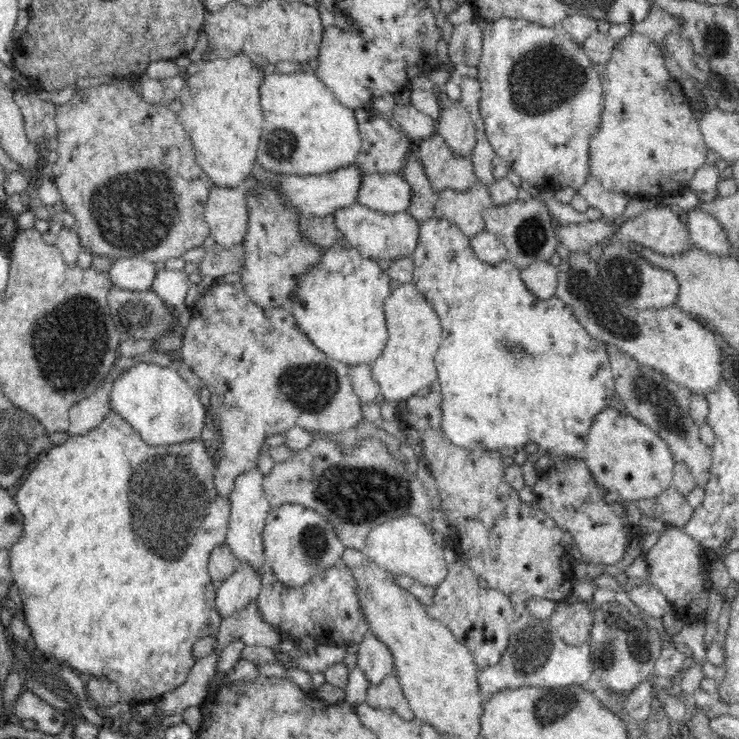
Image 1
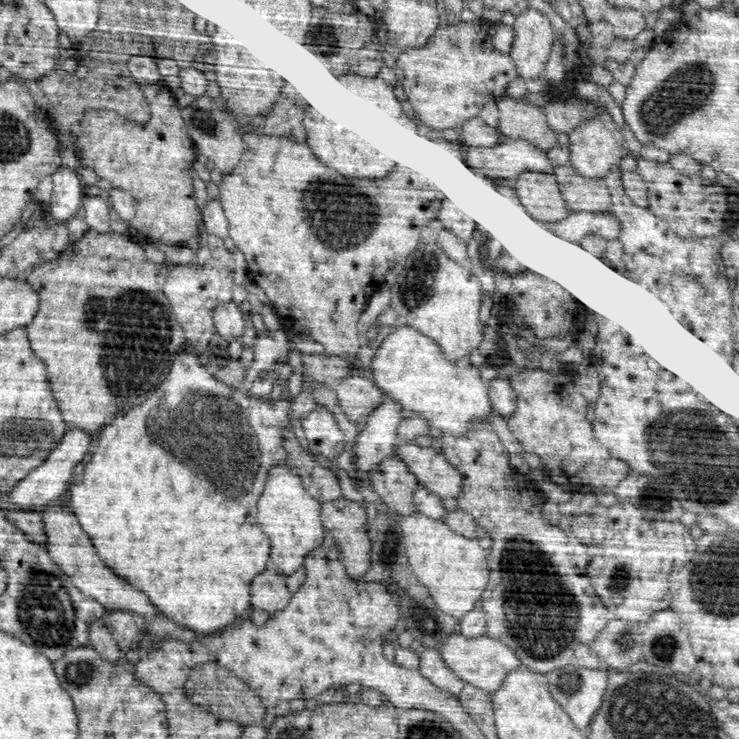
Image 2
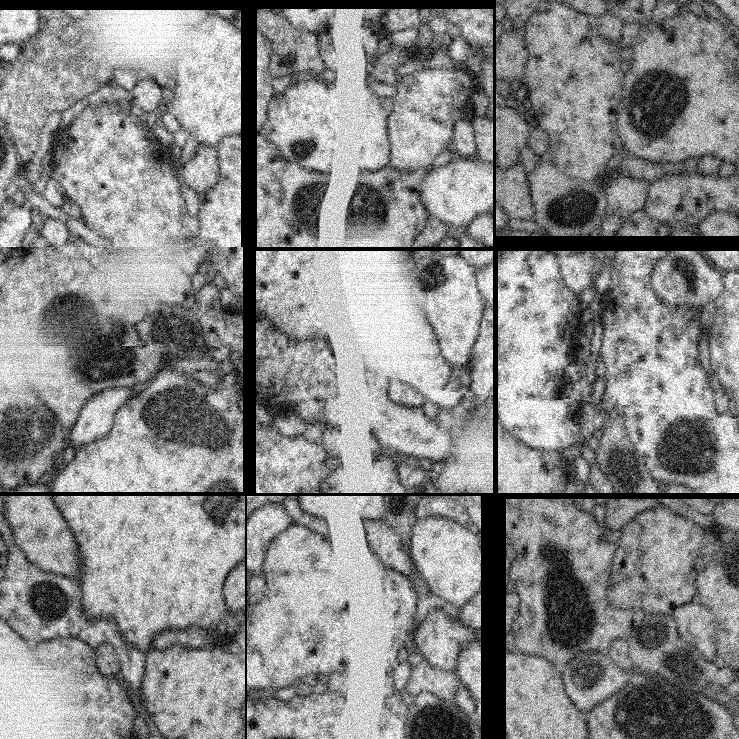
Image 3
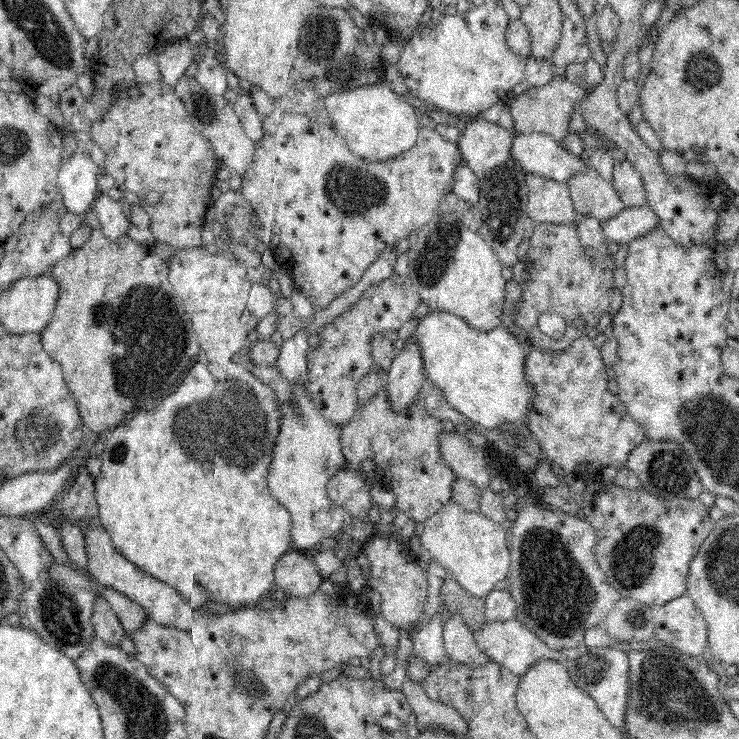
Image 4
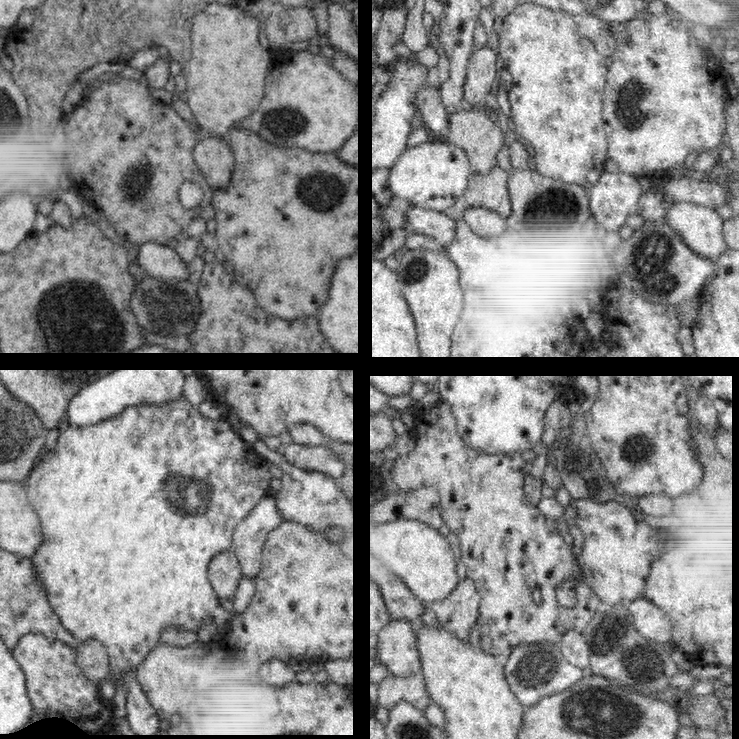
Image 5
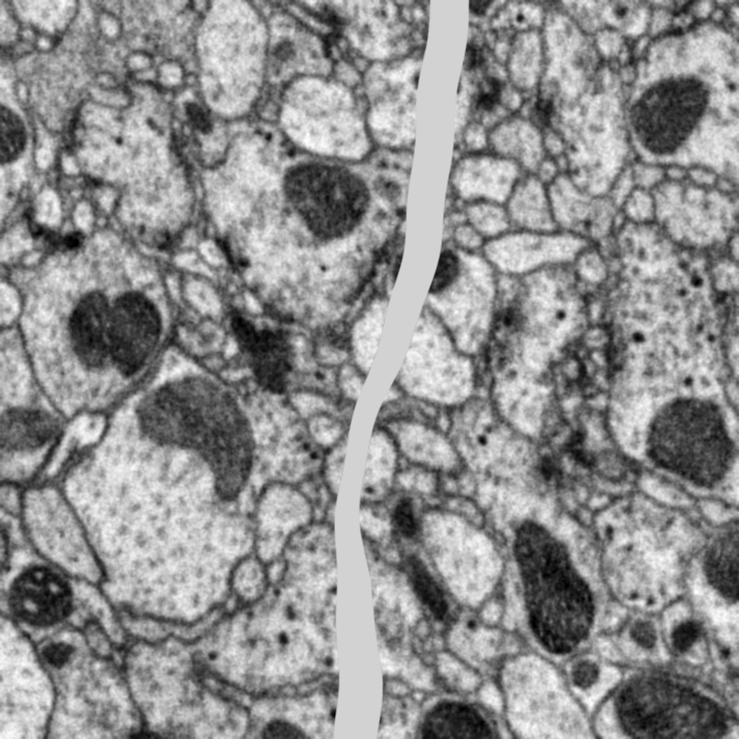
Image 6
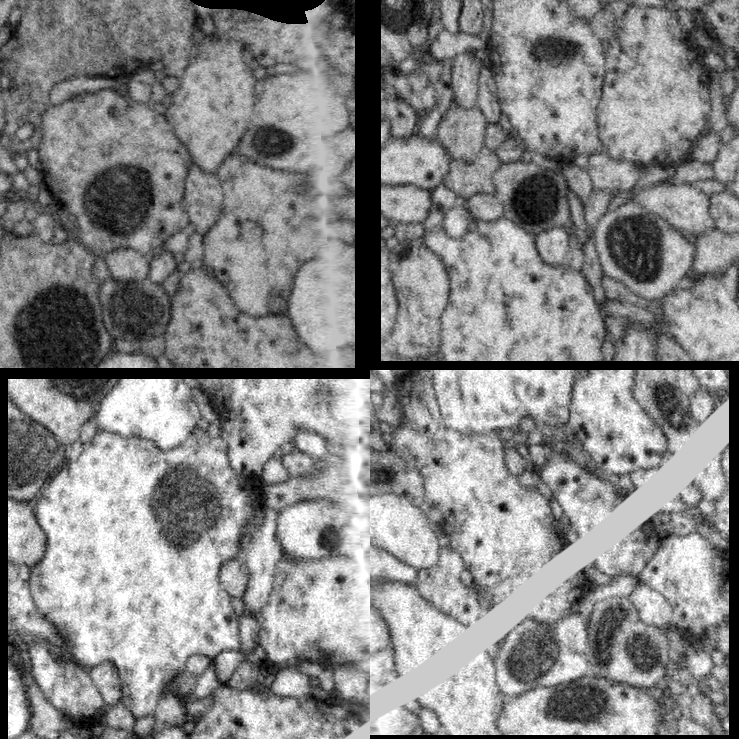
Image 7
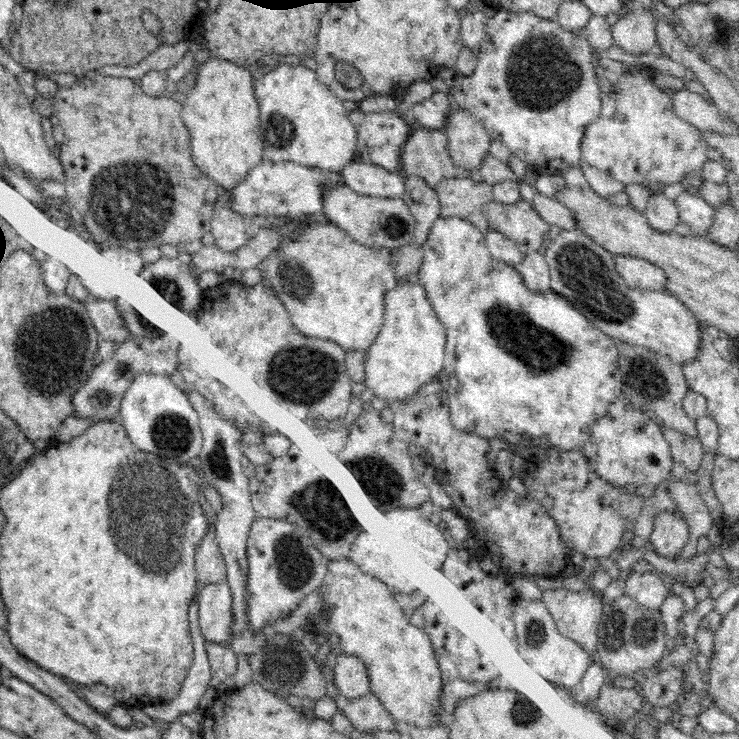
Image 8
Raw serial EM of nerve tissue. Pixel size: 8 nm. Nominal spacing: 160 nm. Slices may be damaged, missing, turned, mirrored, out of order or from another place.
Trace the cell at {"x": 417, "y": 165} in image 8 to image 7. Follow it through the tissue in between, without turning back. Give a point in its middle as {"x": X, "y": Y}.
{"x": 462, "y": 132}

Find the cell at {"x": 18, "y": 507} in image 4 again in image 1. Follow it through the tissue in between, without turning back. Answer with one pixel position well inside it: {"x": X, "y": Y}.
{"x": 165, "y": 410}

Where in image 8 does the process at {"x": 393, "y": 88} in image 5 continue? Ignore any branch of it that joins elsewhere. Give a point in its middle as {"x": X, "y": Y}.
{"x": 277, "y": 190}

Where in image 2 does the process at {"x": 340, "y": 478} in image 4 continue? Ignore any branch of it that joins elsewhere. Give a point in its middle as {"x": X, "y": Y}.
{"x": 347, "y": 521}

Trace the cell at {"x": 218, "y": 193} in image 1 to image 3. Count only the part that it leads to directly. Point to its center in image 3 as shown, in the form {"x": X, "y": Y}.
{"x": 202, "y": 172}

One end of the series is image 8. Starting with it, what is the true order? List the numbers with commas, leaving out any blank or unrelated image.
8, 1, 7, 5, 3, 6, 2, 4

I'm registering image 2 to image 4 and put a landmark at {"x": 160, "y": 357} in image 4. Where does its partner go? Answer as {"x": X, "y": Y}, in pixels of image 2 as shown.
{"x": 154, "y": 355}

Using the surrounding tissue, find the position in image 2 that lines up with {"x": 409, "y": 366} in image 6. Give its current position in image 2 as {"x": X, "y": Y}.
{"x": 386, "y": 377}

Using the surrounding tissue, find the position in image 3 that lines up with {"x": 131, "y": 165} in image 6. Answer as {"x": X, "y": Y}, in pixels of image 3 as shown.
{"x": 115, "y": 176}

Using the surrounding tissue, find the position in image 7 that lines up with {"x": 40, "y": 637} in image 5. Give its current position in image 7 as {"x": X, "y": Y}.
{"x": 59, "y": 651}

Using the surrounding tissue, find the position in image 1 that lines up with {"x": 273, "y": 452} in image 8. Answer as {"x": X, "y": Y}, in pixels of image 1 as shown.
{"x": 278, "y": 446}

